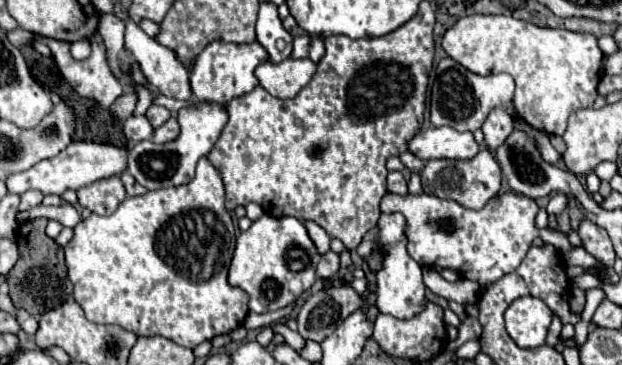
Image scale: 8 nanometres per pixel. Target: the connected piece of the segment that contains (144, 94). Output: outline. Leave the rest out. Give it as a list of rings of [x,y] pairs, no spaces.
[[[131,86],[131,88],[139,96],[139,102],[137,102],[137,108],[133,110],[133,116],[143,116],[145,110],[151,106],[151,100],[155,98],[155,92],[151,92],[149,88],[141,88],[141,86]]]

